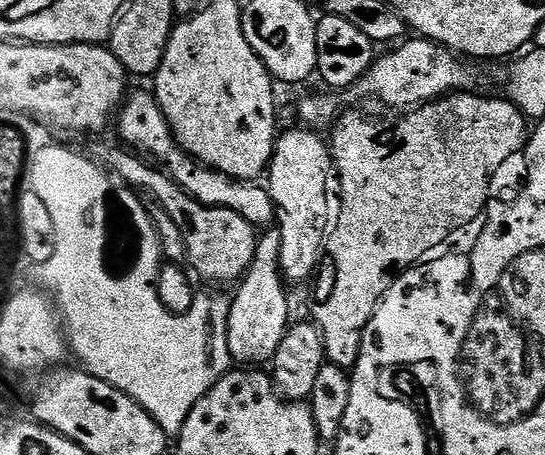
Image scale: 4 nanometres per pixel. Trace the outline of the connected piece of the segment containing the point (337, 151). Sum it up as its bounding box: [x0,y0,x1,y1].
[311,93,528,369]

